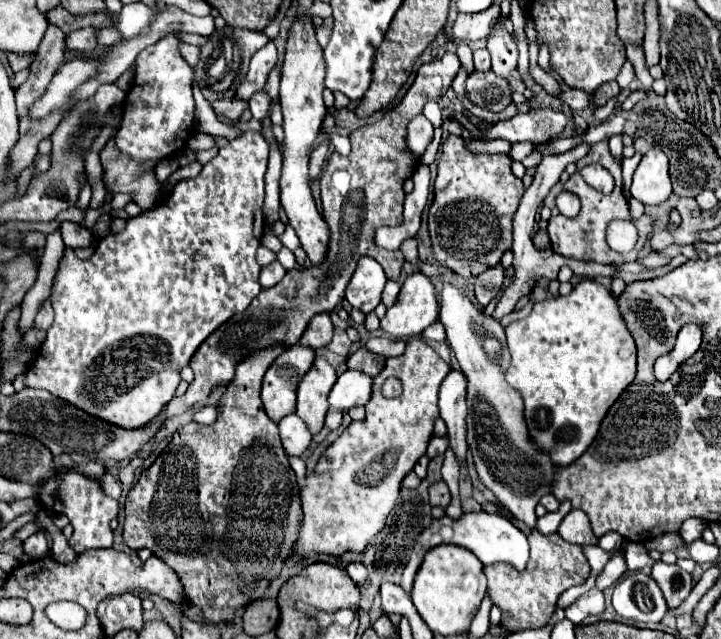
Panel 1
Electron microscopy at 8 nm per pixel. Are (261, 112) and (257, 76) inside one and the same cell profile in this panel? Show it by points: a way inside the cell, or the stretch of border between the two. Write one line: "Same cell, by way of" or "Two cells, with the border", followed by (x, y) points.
Two cells, with the border (248, 101), (251, 99), (251, 96), (255, 95), (255, 92), (259, 92), (259, 90), (265, 88)

